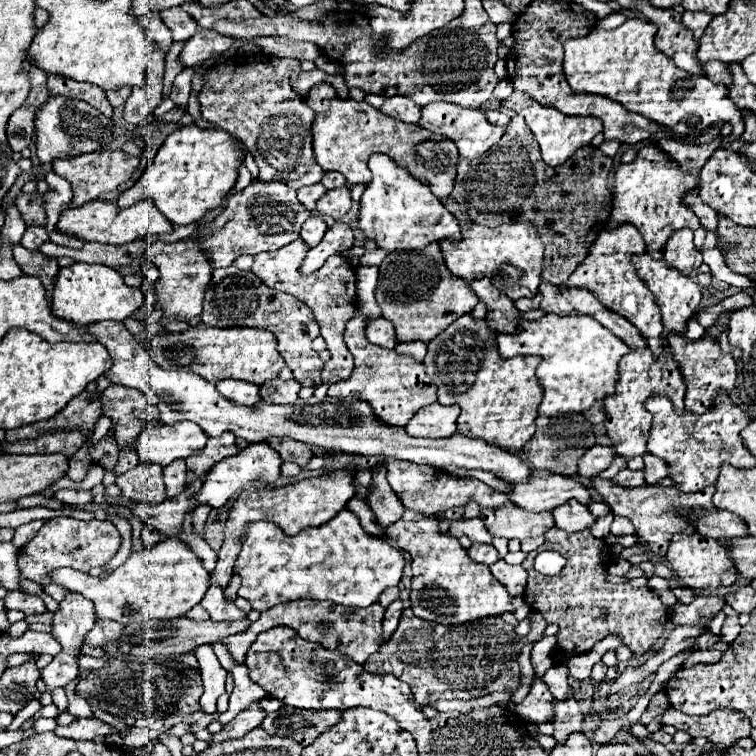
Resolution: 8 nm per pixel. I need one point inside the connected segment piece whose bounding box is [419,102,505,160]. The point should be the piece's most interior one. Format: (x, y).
(473, 134)

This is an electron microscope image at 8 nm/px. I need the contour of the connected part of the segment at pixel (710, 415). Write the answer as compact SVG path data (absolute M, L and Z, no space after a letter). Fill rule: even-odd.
M719 394L715 406L701 416L691 414L691 412L677 414L669 402L671 400L661 398L661 396L651 396L645 402L645 408L653 414L653 426L649 430L647 450L667 462L669 478L673 480L677 490L691 494L691 492L699 492L711 486L713 482L717 482L721 464L731 464L735 468L755 466L753 454L745 450L741 442L741 430L751 420L741 408L731 404L729 396Z

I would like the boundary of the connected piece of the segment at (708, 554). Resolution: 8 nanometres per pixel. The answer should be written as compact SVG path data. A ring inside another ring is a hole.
M675 534L671 540L671 546L665 556L675 572L675 576L683 582L685 588L691 588L695 592L715 592L709 588L729 588L737 582L737 570L733 568L727 550L713 538L705 538L701 534Z

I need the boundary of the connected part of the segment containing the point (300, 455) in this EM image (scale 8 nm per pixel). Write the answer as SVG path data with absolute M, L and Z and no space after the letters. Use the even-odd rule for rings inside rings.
M269 438L265 440L267 444L271 444L285 462L295 462L301 466L301 470L307 470L307 464L311 460L311 450L307 444L297 444L293 440L281 440L281 438ZM287 442L287 444L285 444Z

